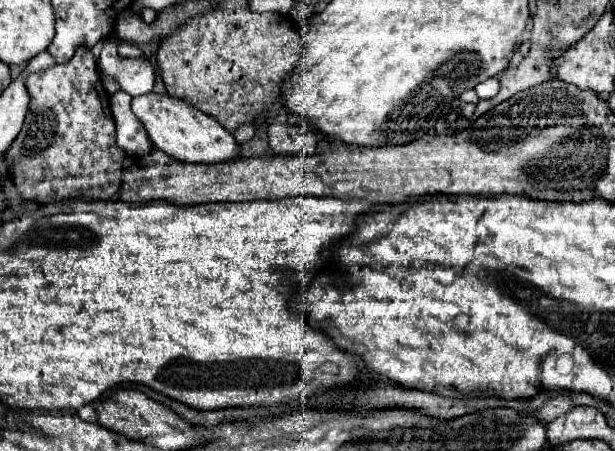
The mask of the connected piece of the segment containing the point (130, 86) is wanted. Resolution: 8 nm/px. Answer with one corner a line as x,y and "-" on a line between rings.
104,44
98,66
102,76
112,78
120,86
120,90
128,92
130,96
148,94
154,86
154,68
150,60
122,58
118,54
118,48
112,44

